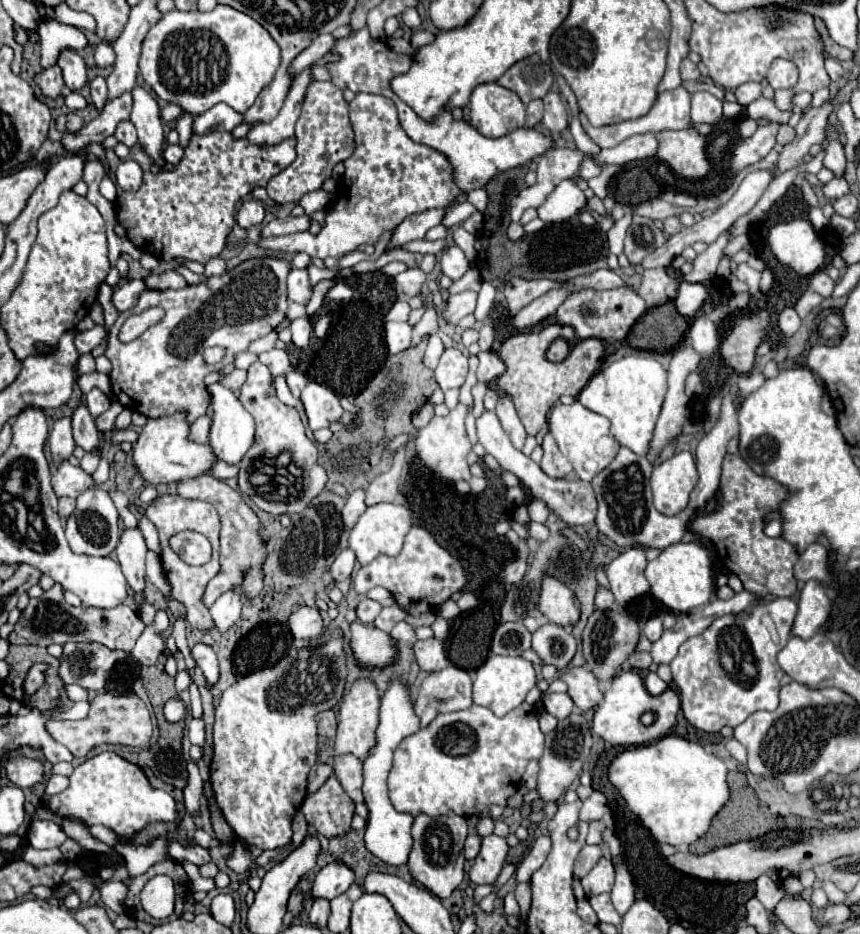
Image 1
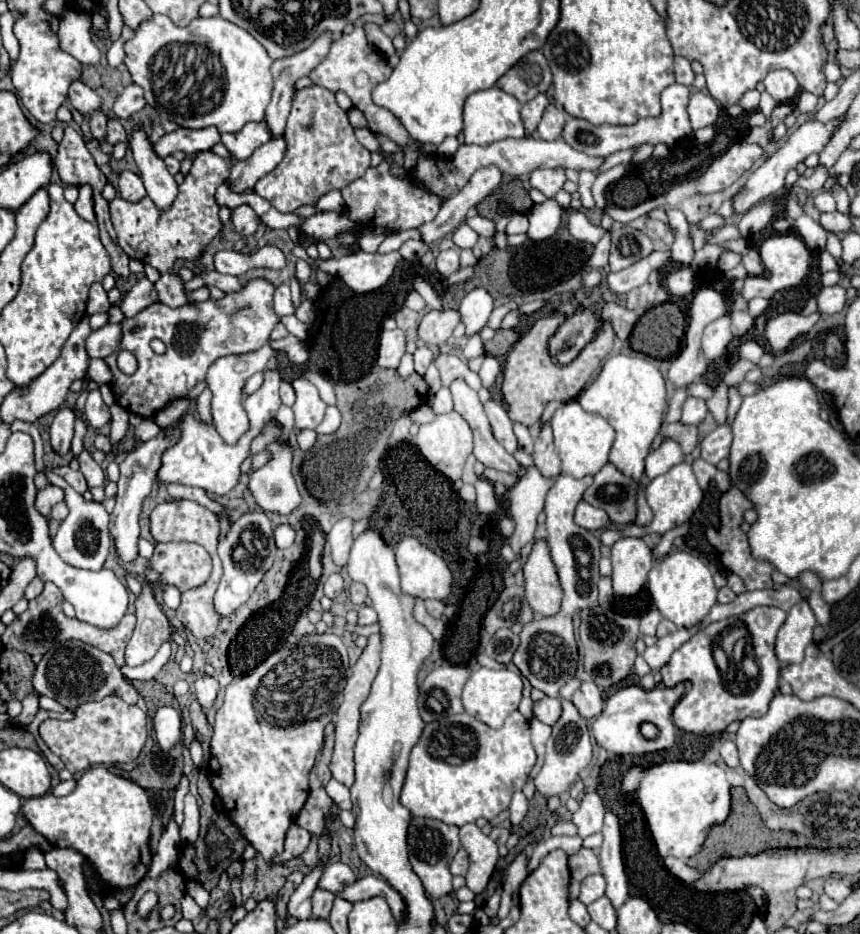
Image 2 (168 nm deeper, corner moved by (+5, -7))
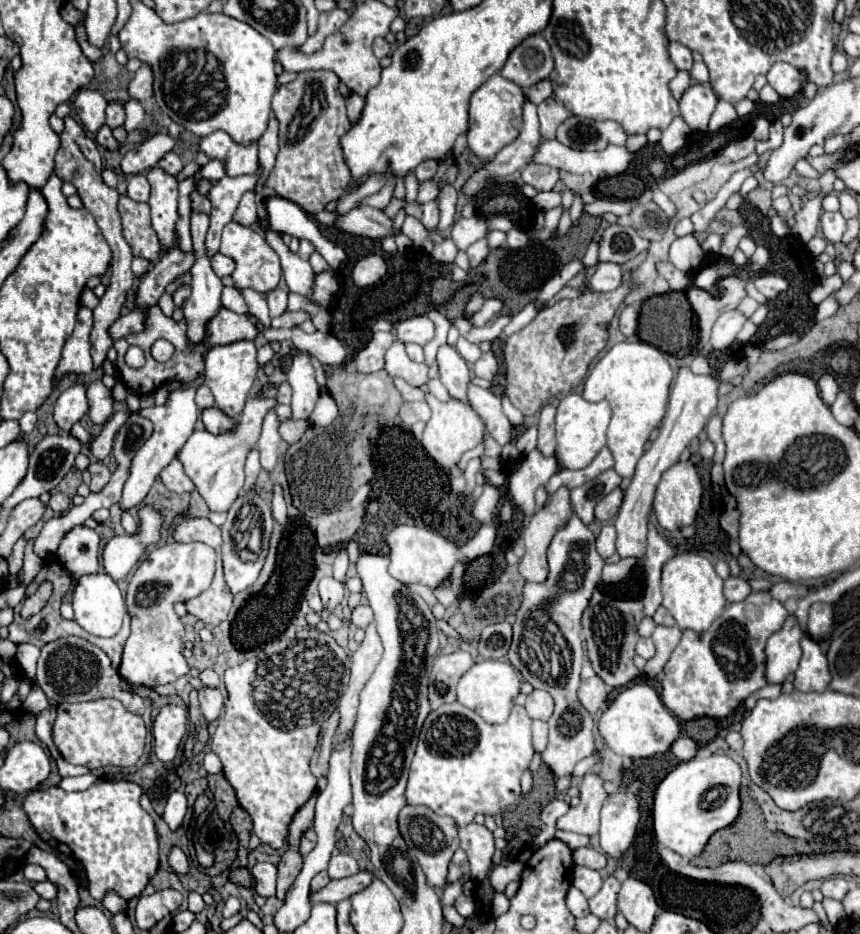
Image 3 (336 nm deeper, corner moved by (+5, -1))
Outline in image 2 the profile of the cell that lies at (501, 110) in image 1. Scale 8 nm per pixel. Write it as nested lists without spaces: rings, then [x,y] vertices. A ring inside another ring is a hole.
[[[490,87],[486,91],[472,93],[464,103],[464,141],[476,145],[490,145],[506,137],[524,137],[524,125],[520,119],[520,103],[516,97],[500,91],[500,87]]]

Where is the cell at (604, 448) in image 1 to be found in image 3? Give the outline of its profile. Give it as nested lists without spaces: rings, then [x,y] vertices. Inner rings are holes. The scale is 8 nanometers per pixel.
[[[570,393],[562,397],[556,413],[556,437],[558,437],[558,447],[556,447],[556,459],[558,465],[564,469],[582,469],[592,463],[592,459],[598,455],[598,451],[606,445],[606,429],[610,423],[612,411],[606,401],[600,403],[590,403],[584,397]]]

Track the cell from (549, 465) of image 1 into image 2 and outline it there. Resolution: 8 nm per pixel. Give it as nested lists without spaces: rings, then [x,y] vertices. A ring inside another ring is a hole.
[[[546,425],[540,431],[540,437],[534,443],[534,465],[546,479],[556,479],[562,473],[560,457],[556,455],[556,449],[552,445],[552,429]]]

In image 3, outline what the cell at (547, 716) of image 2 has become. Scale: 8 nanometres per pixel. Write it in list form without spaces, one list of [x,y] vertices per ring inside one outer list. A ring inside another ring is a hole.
[[[532,691],[528,697],[526,697],[526,713],[528,717],[532,719],[540,719],[540,721],[548,721],[552,711],[554,711],[554,701],[552,697],[546,693],[546,691]]]

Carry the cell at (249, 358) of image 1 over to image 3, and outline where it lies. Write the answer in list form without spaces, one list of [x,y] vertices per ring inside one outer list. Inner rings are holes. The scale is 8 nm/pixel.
[[[234,341],[228,345],[214,345],[206,353],[204,367],[206,367],[204,383],[210,387],[210,391],[216,399],[216,405],[220,409],[224,409],[224,413],[228,413],[230,417],[238,417],[244,409],[244,403],[248,399],[248,393],[250,393],[252,383],[258,373],[254,343],[252,341]]]

